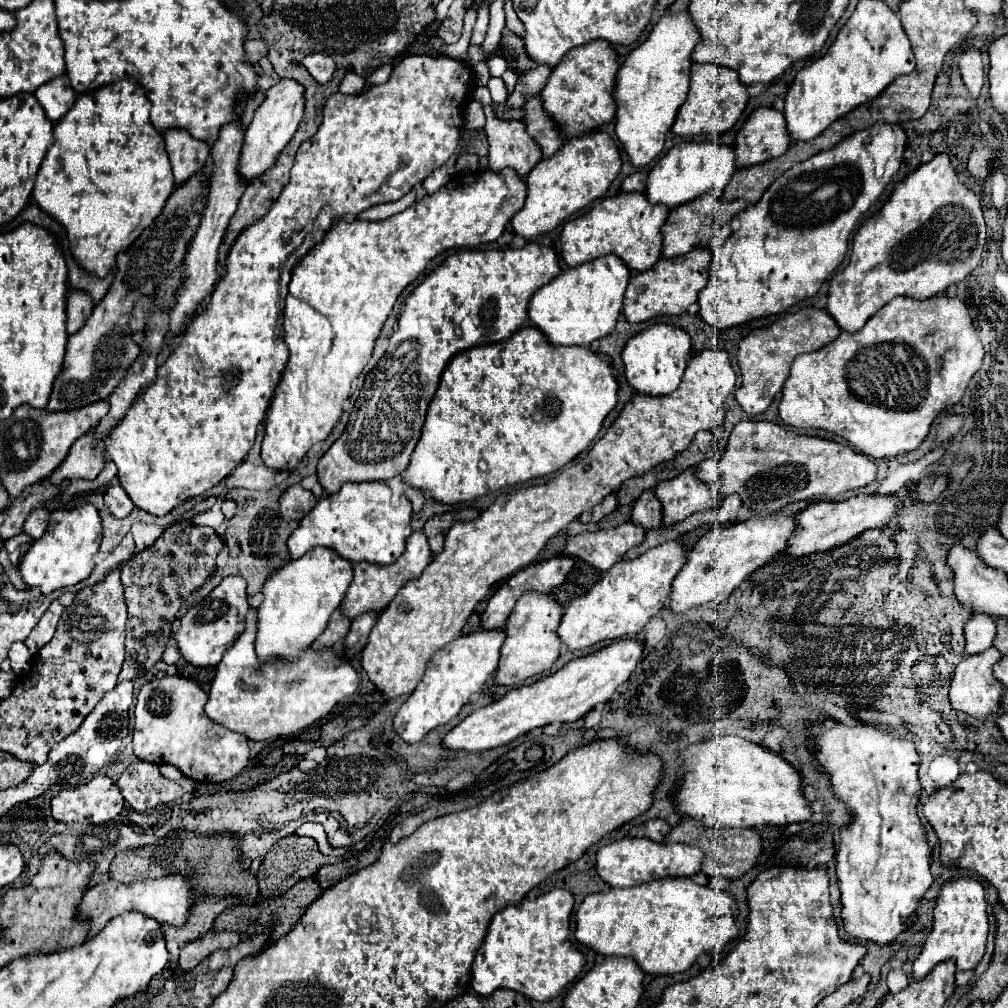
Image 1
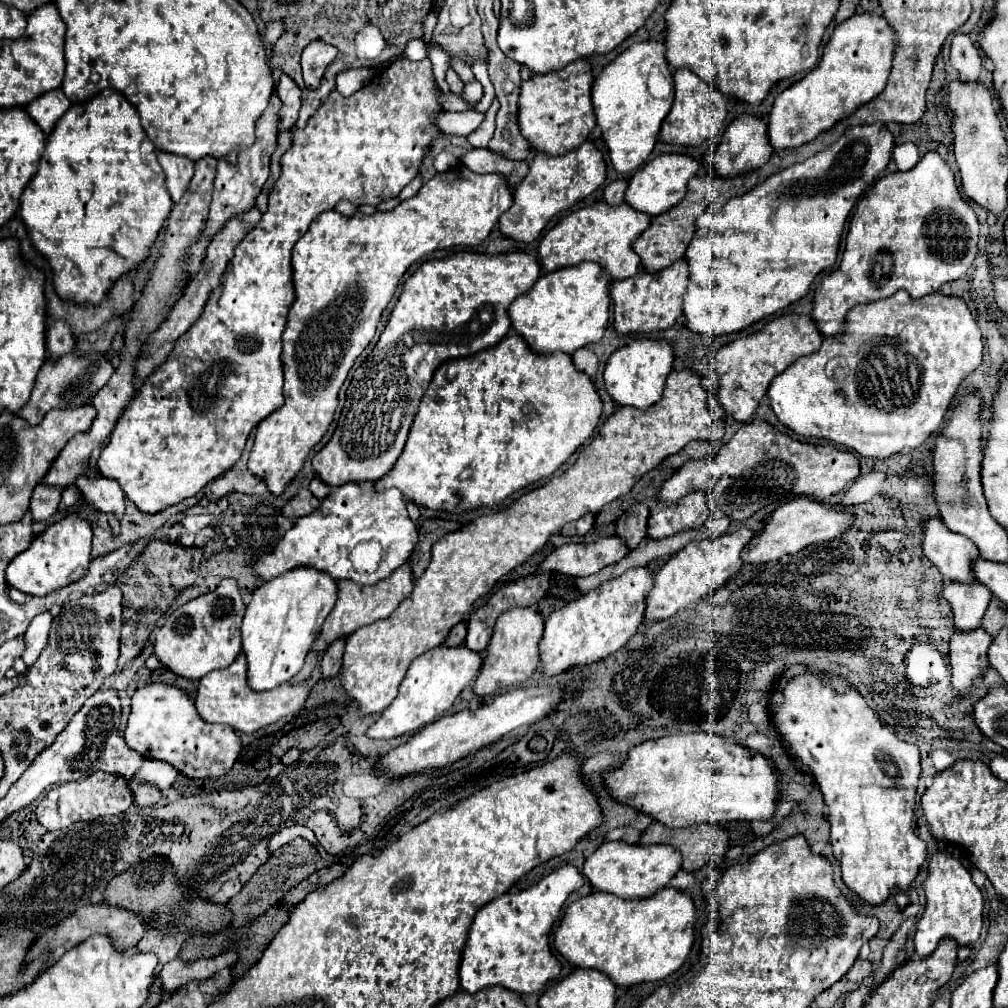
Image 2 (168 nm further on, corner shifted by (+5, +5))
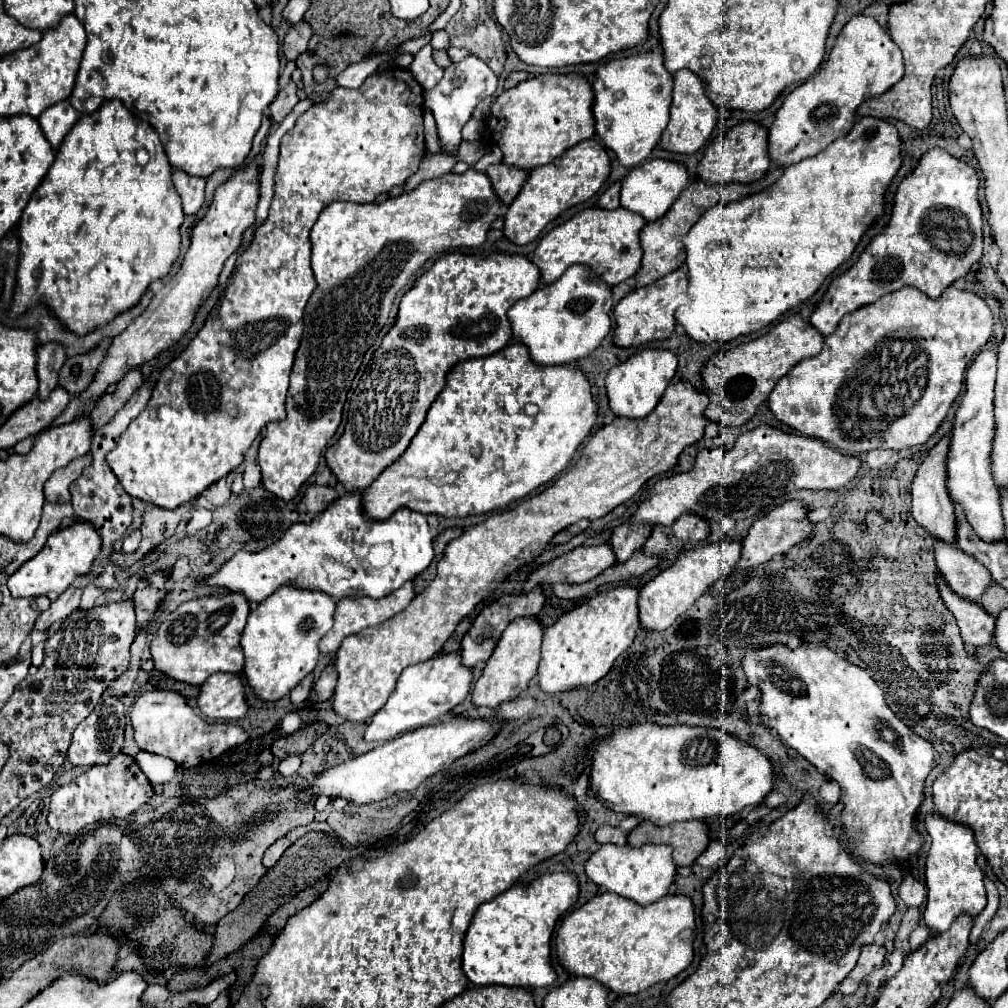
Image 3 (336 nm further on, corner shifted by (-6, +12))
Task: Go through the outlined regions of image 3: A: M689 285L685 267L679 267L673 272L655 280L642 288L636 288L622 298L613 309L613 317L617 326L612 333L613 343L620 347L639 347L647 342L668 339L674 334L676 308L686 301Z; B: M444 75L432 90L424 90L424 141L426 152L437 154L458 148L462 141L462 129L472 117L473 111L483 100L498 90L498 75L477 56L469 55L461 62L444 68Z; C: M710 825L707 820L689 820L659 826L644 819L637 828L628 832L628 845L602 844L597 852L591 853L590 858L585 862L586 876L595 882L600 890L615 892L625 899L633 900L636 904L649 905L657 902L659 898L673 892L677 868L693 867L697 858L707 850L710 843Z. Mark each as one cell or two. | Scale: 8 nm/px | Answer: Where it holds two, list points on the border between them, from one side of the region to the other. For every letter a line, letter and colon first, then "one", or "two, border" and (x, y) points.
A: one
B: two, border (425, 108), (428, 108), (433, 116), (442, 150)
C: two, border (628, 845), (638, 846), (643, 843), (669, 844), (672, 847), (672, 859), (677, 867)

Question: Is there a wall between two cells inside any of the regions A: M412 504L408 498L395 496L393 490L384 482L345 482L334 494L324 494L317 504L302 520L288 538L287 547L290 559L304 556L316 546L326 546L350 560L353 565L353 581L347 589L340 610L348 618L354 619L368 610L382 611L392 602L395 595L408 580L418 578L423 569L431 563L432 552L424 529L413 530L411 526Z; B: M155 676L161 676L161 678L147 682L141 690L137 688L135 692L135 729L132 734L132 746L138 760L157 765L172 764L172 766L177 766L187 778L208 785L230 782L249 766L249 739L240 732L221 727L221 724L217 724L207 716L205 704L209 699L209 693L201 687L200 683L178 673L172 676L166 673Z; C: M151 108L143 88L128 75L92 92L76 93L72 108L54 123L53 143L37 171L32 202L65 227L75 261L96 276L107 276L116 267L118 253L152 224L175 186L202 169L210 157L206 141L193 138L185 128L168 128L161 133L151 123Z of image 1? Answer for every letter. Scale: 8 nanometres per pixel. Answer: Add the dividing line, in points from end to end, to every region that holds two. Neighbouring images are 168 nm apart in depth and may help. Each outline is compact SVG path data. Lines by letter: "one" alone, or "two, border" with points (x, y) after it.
A: two, border (414, 531), (406, 538), (402, 552), (391, 563), (369, 562), (364, 559), (354, 563)
B: one
C: two, border (163, 133), (166, 154), (176, 184)

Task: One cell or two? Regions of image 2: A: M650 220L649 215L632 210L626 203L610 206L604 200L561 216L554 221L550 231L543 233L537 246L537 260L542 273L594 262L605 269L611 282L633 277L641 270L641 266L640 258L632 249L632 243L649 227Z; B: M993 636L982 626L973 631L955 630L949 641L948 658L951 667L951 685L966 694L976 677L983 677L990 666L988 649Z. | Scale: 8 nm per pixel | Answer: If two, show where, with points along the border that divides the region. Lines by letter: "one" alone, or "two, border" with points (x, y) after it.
A: one
B: one

